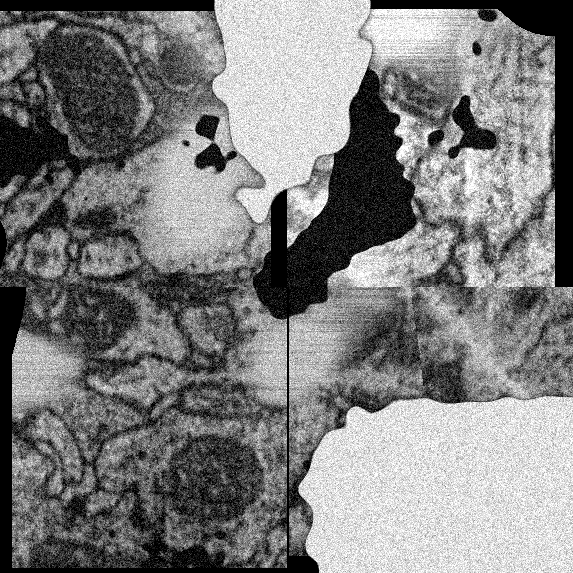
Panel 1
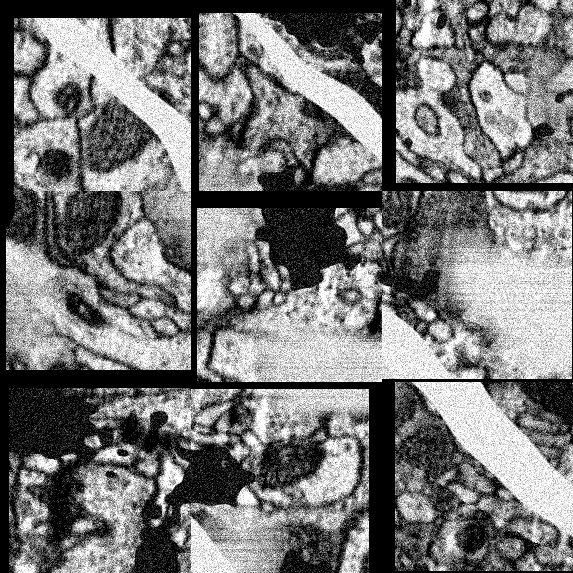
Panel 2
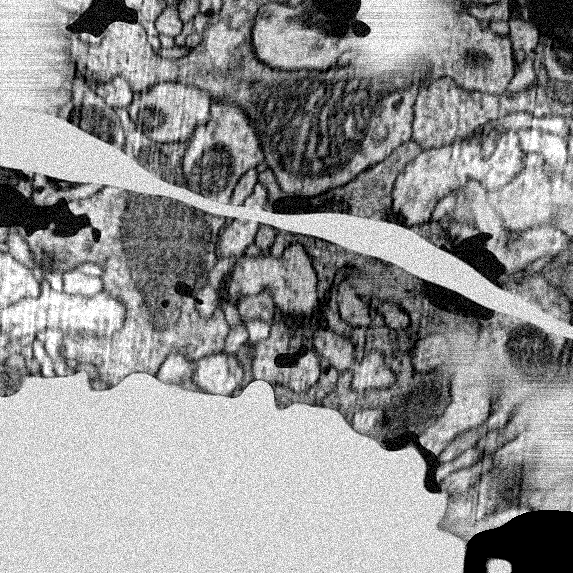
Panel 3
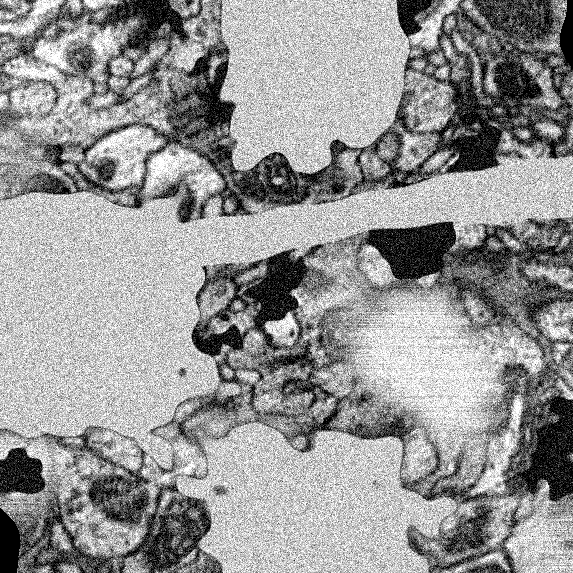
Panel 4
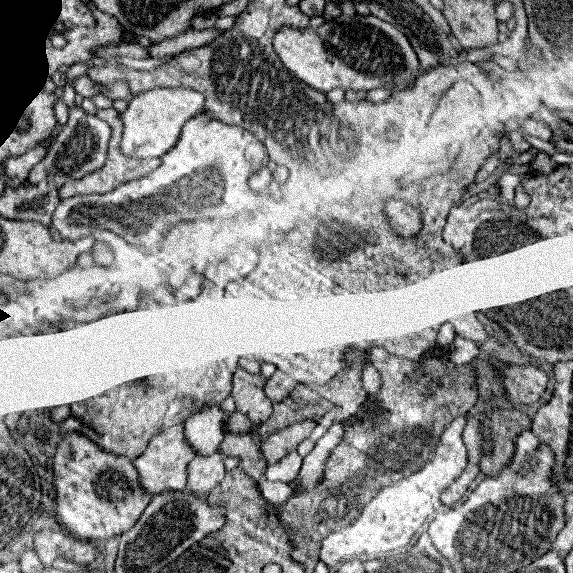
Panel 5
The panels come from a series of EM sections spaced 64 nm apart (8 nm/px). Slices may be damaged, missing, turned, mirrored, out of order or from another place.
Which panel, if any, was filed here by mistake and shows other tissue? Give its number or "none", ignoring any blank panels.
1

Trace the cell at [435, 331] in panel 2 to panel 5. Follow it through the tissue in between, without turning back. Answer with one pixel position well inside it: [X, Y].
[191, 288]

